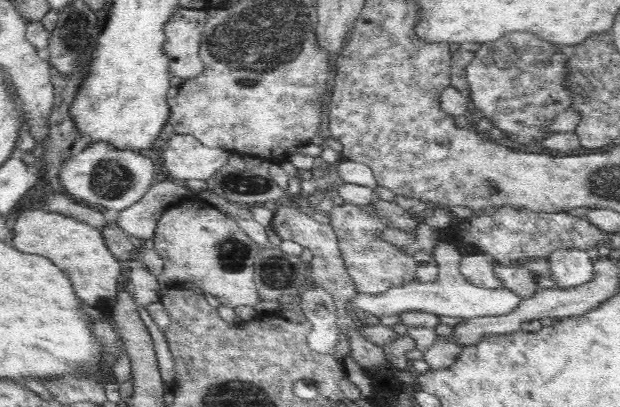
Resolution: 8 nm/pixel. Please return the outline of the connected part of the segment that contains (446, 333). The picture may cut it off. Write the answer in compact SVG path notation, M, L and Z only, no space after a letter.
M440 323L434 331L437 338L433 342L432 348L424 353L423 359L431 371L449 368L459 358L463 348L466 347L455 341L455 326L451 327Z

